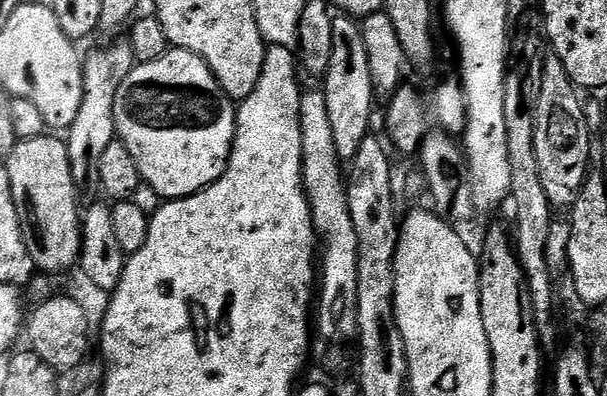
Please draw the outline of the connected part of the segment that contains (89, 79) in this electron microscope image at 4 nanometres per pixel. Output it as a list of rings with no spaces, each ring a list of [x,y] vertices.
[[[130,45],[115,46],[112,50],[103,50],[85,62],[85,81],[87,95],[83,97],[83,107],[77,120],[66,131],[65,141],[67,149],[71,151],[72,163],[87,162],[91,154],[98,155],[102,147],[116,141],[117,127],[115,125],[115,100],[123,79],[126,78],[137,59]]]

